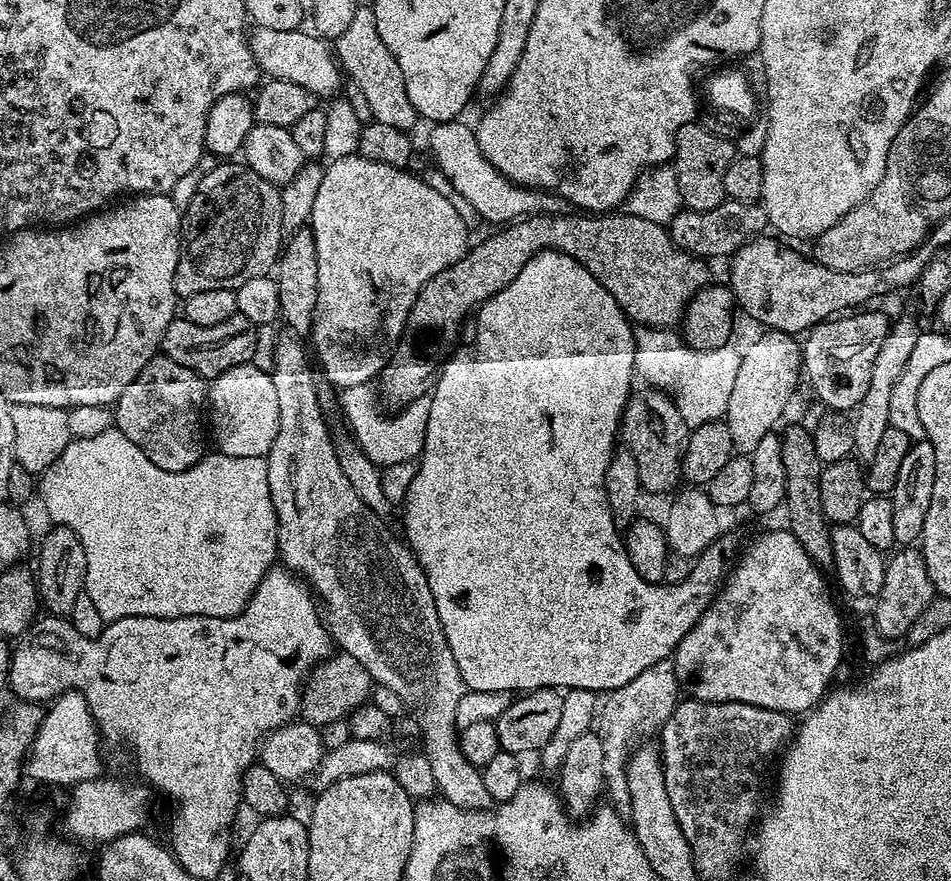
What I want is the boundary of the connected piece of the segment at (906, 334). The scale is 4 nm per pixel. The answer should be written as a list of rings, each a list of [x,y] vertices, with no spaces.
[[[904,316],[901,320],[893,319],[888,332],[879,341],[870,374],[870,390],[866,390],[866,398],[862,398],[862,402],[854,409],[854,415],[850,420],[854,434],[854,446],[852,447],[854,458],[862,466],[874,462],[874,454],[878,450],[882,434],[886,434],[886,430],[890,427],[888,421],[890,396],[894,391],[894,384],[898,382],[898,378],[906,367],[906,362],[909,361],[910,354],[913,353],[914,344],[918,341],[921,331],[921,325],[916,325],[914,317]]]

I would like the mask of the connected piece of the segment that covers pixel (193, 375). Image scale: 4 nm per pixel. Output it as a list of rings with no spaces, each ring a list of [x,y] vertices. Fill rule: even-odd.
[[[157,354],[142,374],[122,390],[114,405],[114,424],[154,466],[171,472],[193,468],[206,455],[206,405],[208,389],[205,377],[190,366],[181,366],[168,356]]]

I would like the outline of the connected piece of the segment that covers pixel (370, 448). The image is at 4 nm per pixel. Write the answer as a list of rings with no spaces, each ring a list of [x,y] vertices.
[[[359,384],[343,389],[340,395],[340,412],[348,423],[351,433],[370,462],[378,466],[384,464],[404,464],[407,460],[415,461],[424,448],[426,422],[430,418],[430,399],[428,396],[410,402],[405,408],[389,414],[378,399],[378,392],[372,384]]]

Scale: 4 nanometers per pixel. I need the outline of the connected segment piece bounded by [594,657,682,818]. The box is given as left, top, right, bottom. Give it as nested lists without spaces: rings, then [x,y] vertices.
[[[668,657],[656,662],[634,681],[617,690],[599,692],[594,702],[594,731],[599,736],[603,749],[603,776],[609,805],[620,816],[629,817],[632,812],[629,787],[626,783],[626,768],[632,751],[644,737],[655,735],[668,720],[680,701],[681,687],[676,674],[675,661]]]

